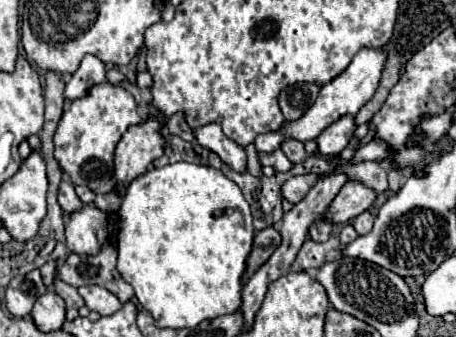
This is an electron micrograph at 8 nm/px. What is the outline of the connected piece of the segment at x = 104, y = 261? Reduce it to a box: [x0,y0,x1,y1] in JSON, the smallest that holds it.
[59,245,133,303]

